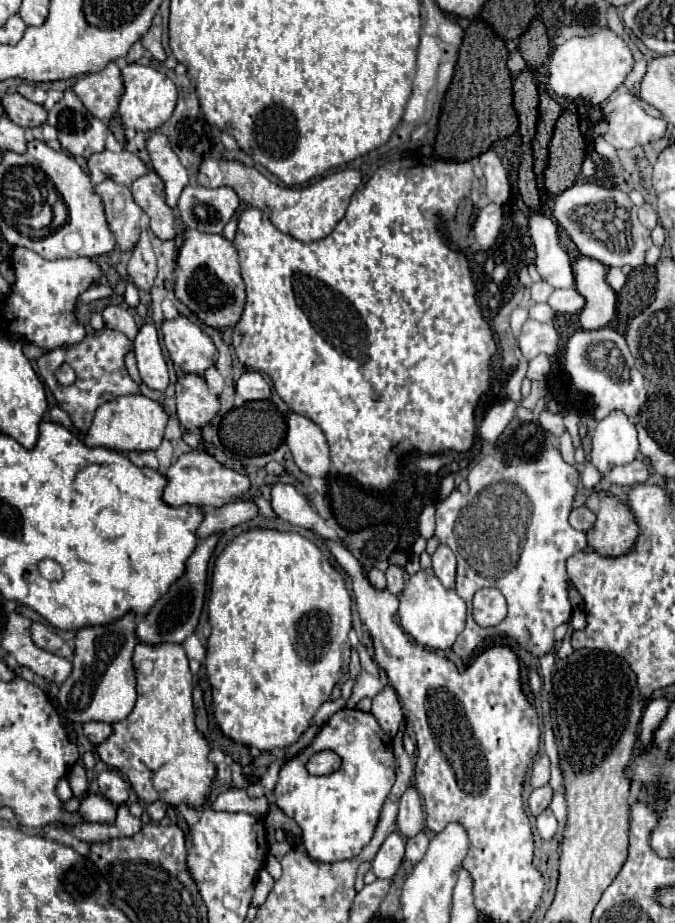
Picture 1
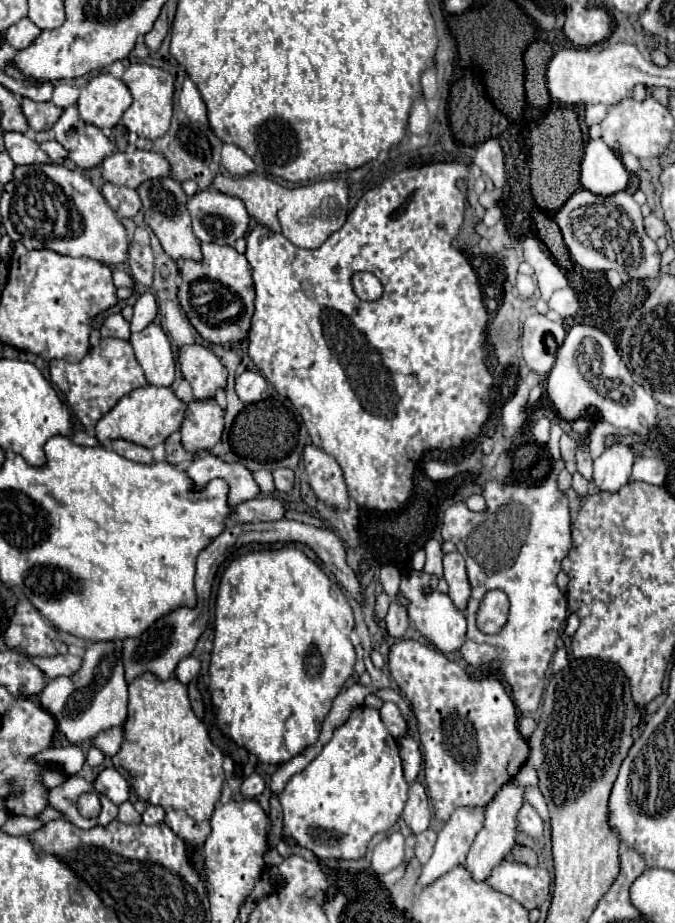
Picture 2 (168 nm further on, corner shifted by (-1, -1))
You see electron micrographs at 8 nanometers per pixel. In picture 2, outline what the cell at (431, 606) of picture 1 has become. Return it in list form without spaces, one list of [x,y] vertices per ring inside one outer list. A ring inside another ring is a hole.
[[[411,572],[407,576],[403,576],[401,580],[401,592],[409,598],[409,620],[413,622],[413,626],[427,638],[431,640],[441,652],[455,652],[461,648],[463,640],[465,640],[465,632],[467,632],[467,622],[465,616],[453,606],[453,602],[449,600],[447,594],[441,592],[433,592],[429,596],[423,594],[423,588],[429,584],[429,574],[417,574]]]

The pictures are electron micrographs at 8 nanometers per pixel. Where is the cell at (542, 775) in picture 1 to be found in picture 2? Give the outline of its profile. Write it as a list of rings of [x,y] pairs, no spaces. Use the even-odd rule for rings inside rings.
[[[525,764],[525,768],[517,774],[517,784],[505,784],[497,796],[493,796],[493,800],[489,802],[489,810],[487,810],[487,816],[485,816],[485,826],[483,830],[477,834],[471,850],[469,850],[469,856],[467,856],[467,870],[473,874],[475,880],[483,880],[489,876],[489,872],[503,860],[503,856],[513,848],[515,844],[515,838],[517,838],[517,832],[515,832],[515,816],[519,812],[519,808],[523,806],[523,786],[527,784],[537,784],[537,772]]]

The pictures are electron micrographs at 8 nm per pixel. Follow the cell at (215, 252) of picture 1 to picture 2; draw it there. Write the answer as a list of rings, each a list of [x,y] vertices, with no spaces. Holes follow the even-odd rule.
[[[201,244],[203,260],[201,262],[183,262],[181,264],[181,286],[179,286],[179,304],[183,306],[189,322],[209,344],[229,346],[247,338],[253,316],[253,278],[249,262],[231,246],[219,244]]]

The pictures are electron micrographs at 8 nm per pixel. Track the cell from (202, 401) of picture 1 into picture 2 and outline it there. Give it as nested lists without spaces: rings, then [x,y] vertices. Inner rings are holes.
[[[215,400],[191,402],[181,426],[183,448],[191,454],[211,452],[211,448],[221,440],[223,426],[223,410]]]

